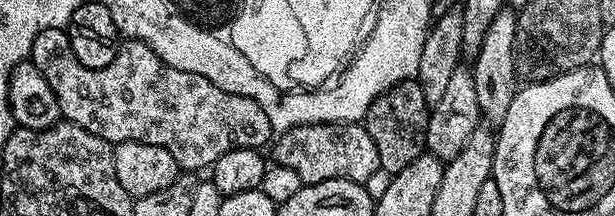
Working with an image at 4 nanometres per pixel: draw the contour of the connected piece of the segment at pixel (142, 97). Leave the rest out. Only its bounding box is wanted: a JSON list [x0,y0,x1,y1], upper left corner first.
[29,27,275,174]

